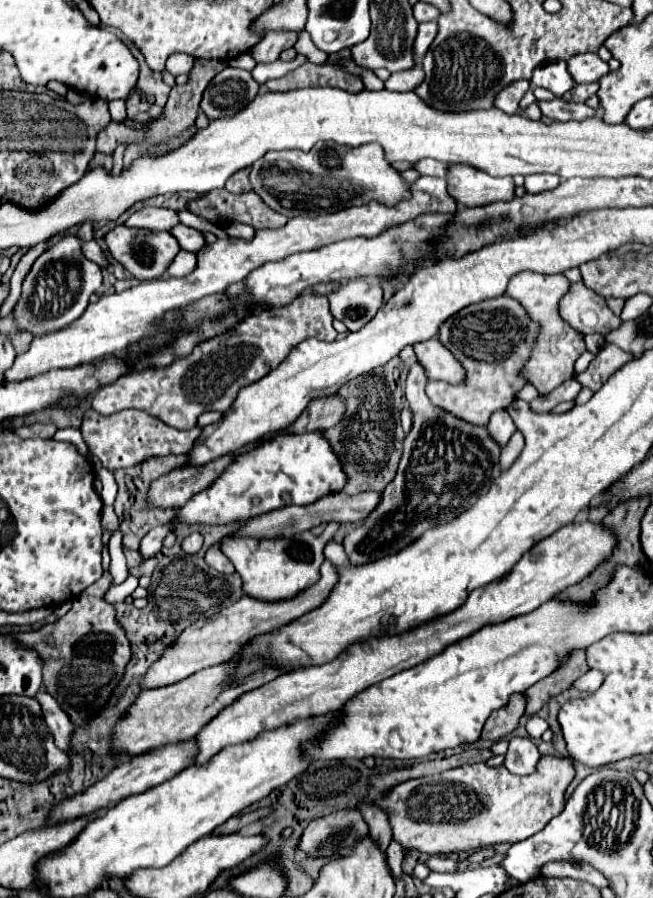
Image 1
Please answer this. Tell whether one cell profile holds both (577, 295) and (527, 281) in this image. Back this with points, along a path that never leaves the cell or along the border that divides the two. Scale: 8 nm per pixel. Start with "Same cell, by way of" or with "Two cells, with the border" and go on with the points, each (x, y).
Two cells, with the border (571, 283), (566, 295), (562, 296), (562, 299), (559, 301), (558, 312), (562, 320), (565, 320), (570, 326), (577, 328), (585, 335)

